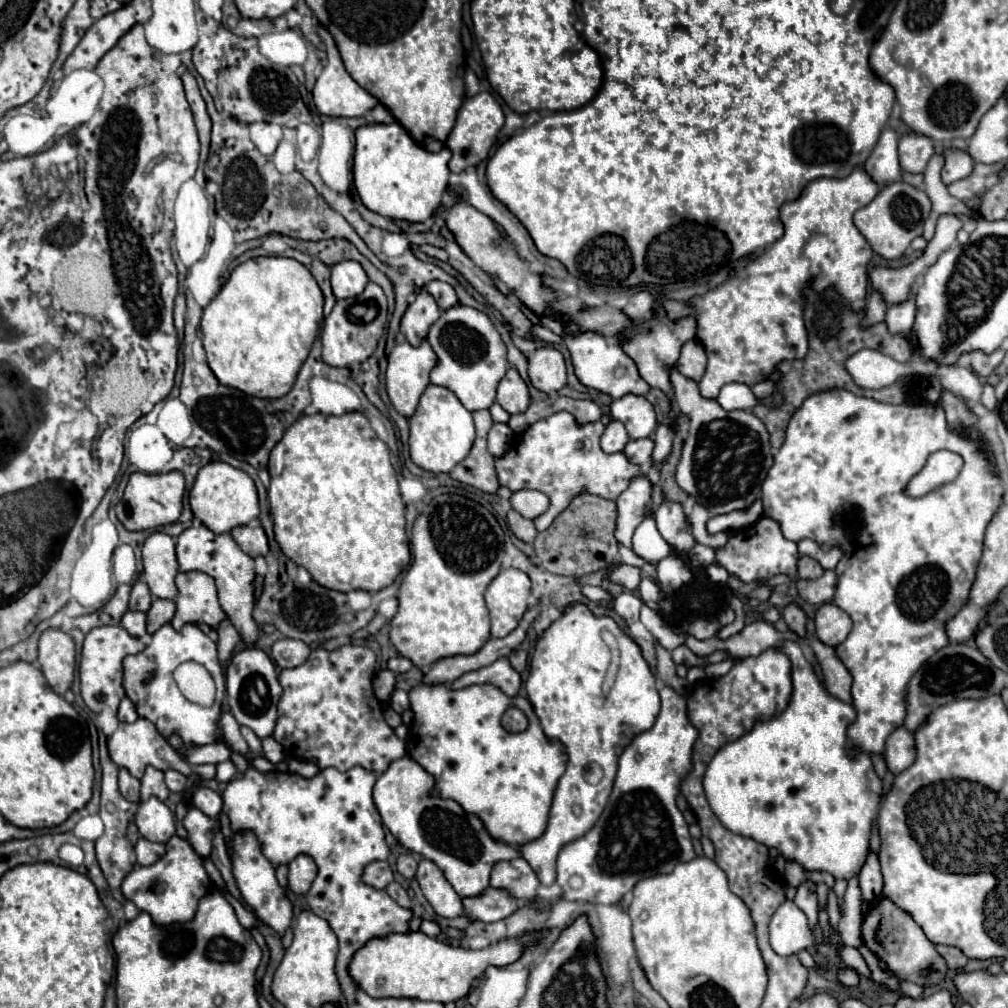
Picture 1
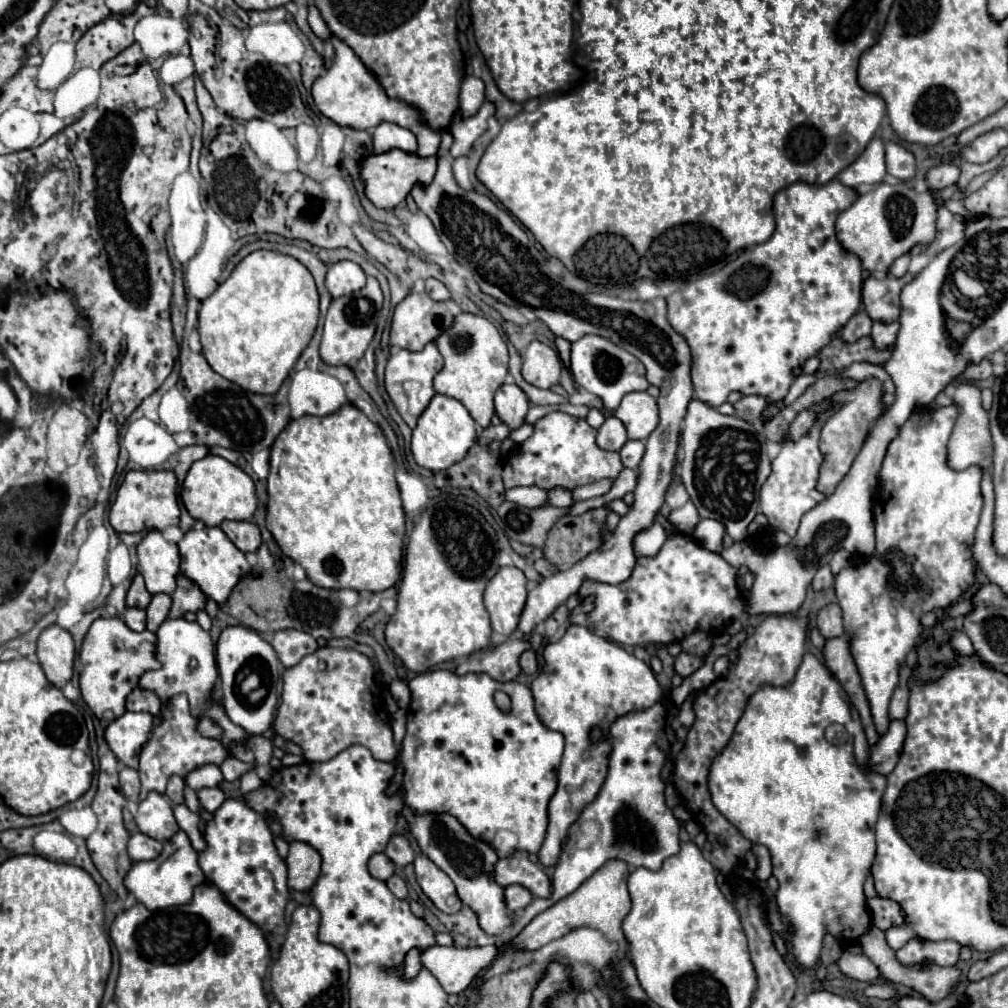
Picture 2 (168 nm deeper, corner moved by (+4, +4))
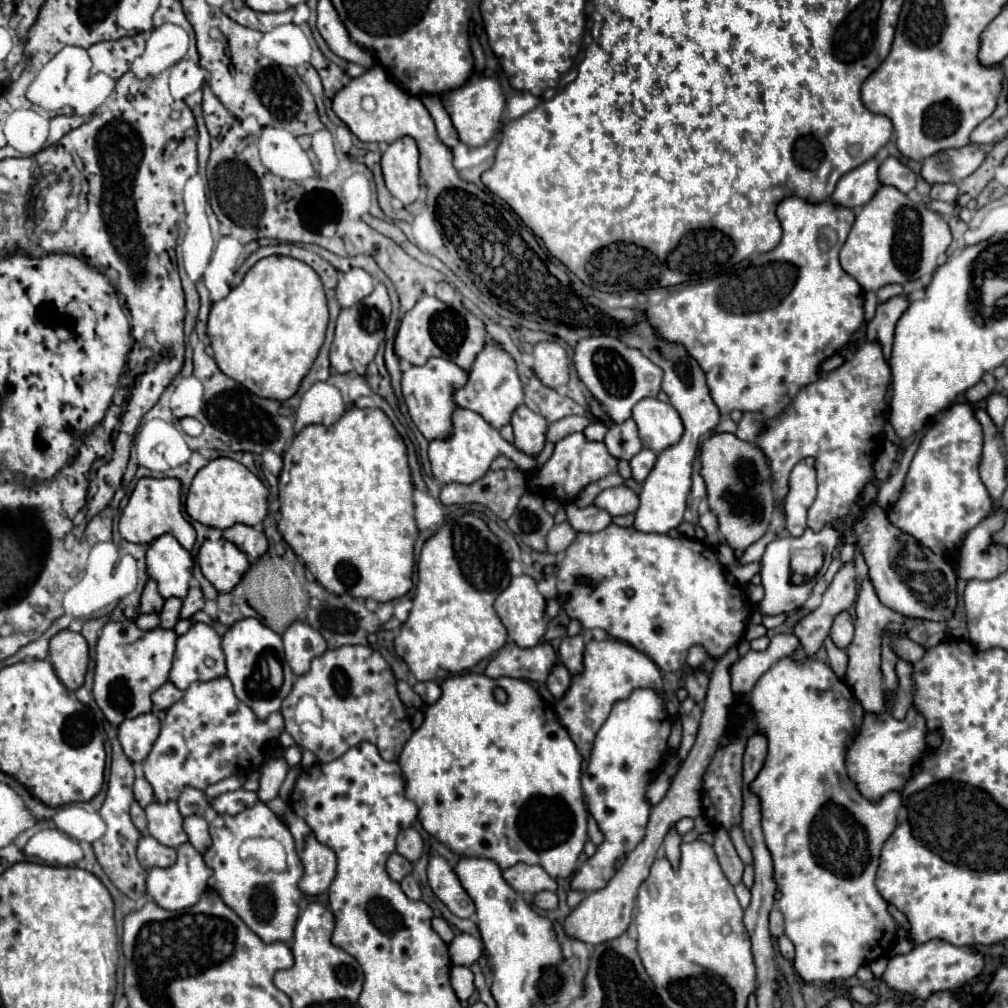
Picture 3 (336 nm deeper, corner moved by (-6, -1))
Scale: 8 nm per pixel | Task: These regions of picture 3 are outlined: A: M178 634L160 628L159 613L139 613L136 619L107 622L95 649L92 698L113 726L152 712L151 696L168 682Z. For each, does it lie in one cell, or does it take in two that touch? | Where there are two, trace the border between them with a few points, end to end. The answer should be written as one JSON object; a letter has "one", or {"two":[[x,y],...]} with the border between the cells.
{"A":{"two":[[133,620],[140,629],[147,630],[159,627]]}}

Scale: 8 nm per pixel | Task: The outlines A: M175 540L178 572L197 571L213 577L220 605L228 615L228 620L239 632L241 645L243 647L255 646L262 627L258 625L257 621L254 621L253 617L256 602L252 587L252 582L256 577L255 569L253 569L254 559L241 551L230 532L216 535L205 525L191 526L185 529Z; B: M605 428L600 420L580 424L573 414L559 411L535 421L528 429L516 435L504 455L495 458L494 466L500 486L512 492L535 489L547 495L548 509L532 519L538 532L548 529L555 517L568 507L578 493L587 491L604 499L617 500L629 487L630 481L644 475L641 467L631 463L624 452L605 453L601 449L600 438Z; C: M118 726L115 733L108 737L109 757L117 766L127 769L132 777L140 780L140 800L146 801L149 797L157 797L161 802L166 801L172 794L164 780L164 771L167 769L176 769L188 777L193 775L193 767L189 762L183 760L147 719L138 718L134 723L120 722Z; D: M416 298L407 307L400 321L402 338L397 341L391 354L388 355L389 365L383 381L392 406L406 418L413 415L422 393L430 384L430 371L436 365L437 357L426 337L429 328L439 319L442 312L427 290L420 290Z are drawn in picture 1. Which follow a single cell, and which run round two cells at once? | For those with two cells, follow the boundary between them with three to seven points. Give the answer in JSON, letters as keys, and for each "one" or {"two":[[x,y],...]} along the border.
{"A":"one","B":"one","C":{"two":[[163,772],[149,765],[143,771],[140,779]]},"D":{"two":[[402,338],[414,346],[423,339],[425,340]]}}

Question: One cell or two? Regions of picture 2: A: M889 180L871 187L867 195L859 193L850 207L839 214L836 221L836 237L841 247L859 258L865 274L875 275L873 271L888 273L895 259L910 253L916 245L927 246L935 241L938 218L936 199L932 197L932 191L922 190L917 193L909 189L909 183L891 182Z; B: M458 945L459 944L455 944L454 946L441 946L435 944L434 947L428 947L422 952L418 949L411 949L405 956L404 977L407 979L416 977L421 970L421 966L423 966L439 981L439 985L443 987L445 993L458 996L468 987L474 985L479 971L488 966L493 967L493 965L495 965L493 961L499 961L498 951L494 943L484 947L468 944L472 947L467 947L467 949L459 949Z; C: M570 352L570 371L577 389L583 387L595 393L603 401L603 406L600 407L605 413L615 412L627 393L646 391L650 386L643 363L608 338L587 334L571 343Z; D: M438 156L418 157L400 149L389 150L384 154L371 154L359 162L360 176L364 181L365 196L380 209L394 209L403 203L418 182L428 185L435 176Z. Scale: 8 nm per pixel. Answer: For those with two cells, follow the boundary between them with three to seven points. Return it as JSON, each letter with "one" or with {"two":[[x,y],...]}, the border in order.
{"A":"one","B":"one","C":"one","D":"one"}

